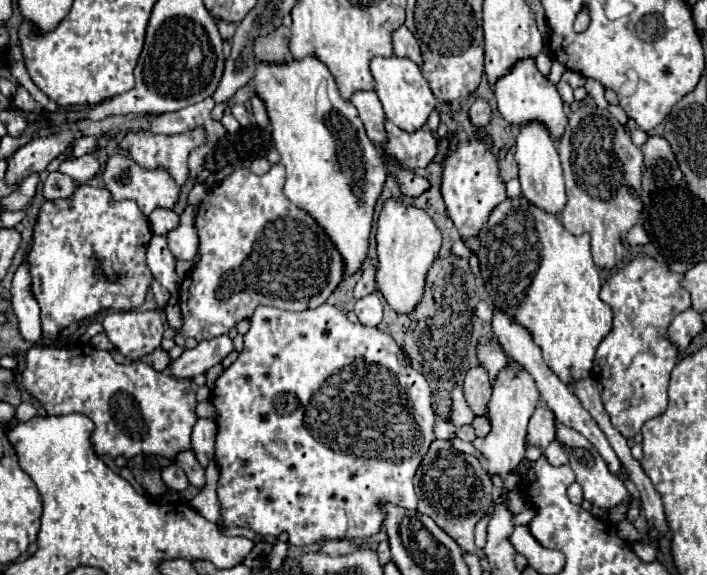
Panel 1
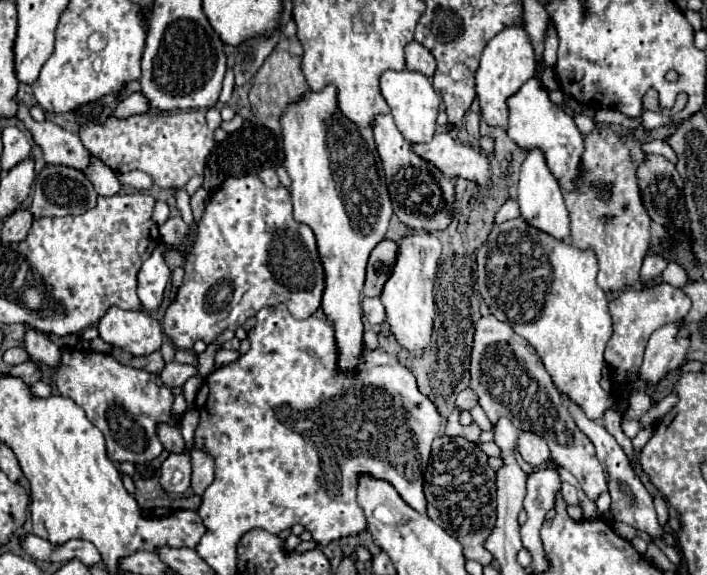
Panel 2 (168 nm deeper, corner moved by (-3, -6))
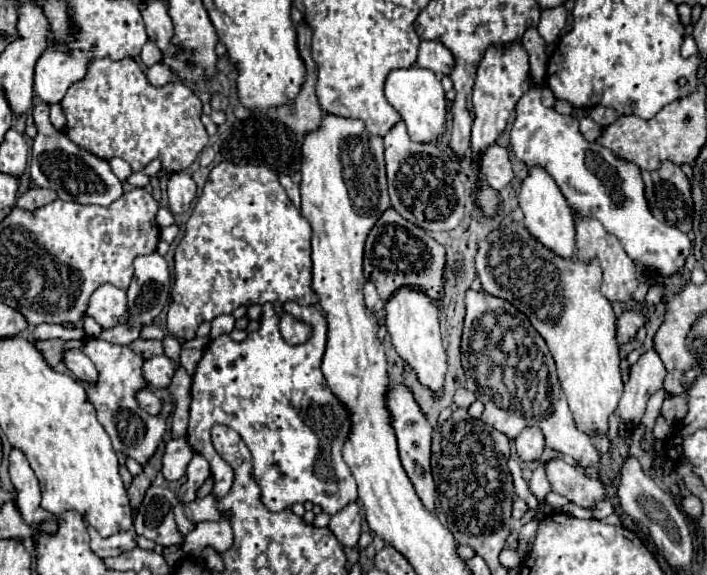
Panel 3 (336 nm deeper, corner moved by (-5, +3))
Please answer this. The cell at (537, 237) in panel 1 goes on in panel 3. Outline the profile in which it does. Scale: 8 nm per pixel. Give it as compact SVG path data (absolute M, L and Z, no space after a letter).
M521 222L501 224L479 242L477 252L477 276L487 294L495 298L505 298L509 304L517 306L533 328L545 338L549 352L555 360L561 388L567 396L569 408L573 412L575 424L589 436L607 432L607 418L617 410L617 402L623 394L621 370L619 370L619 346L615 344L615 312L611 302L601 294L601 266L597 258L581 262L575 258L561 258L553 250L545 248Z

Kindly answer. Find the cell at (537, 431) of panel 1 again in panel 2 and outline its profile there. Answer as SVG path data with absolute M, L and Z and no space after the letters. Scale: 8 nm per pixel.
M521 433L519 435L519 455L531 467L539 467L549 461L549 447L547 443L535 433Z

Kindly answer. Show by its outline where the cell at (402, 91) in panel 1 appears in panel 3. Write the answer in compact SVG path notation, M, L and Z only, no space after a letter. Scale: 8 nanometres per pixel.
M417 66L391 70L385 80L385 98L401 114L401 120L405 122L409 138L413 142L433 144L437 136L445 134L447 100L445 100L445 92L439 78L431 70L423 70Z

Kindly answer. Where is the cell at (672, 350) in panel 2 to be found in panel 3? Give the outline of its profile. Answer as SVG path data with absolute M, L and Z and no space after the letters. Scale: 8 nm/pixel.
M653 348L643 352L637 364L631 368L629 384L625 386L623 398L617 408L621 424L639 426L647 400L653 392L657 392L663 386L663 378L665 378L665 366L659 354Z

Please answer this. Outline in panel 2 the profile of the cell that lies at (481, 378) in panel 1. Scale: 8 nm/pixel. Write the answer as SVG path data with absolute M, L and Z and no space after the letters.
M465 389L465 391L461 391L461 393L457 395L457 401L455 401L455 405L457 405L459 409L473 409L473 407L477 405L475 393L473 393L471 389Z

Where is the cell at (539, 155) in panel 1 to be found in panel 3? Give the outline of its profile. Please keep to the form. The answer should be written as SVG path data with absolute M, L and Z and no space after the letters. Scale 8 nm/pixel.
M533 166L529 168L527 178L521 184L521 192L519 192L519 206L525 214L525 226L527 230L549 250L553 250L555 254L563 256L563 258L571 258L575 252L575 230L573 230L573 210L567 204L565 196L561 194L559 186L555 184L555 180L541 168L541 166Z

